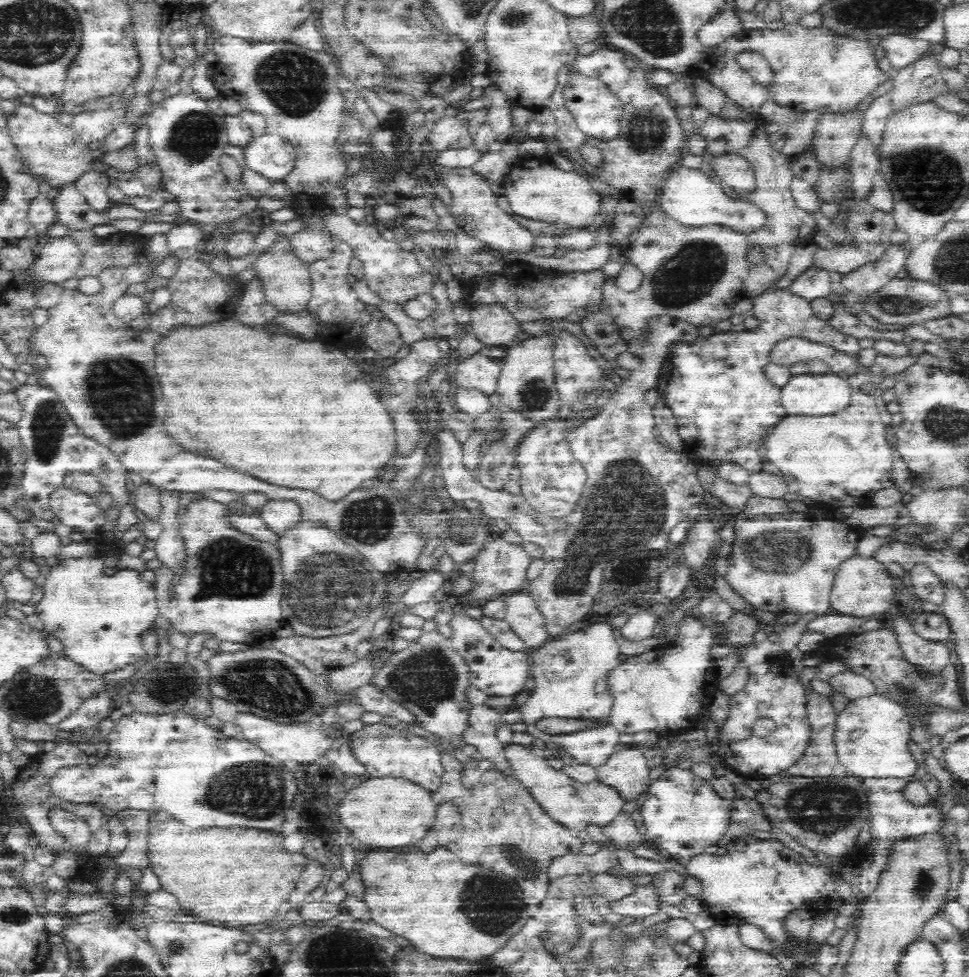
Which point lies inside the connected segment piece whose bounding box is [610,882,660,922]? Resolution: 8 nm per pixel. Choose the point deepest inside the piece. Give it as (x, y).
(645, 901)

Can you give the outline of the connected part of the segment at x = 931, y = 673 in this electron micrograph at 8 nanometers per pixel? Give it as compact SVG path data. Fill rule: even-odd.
M896 616L892 620L892 636L898 640L900 658L904 664L912 666L918 676L926 680L940 676L942 670L950 664L950 648L946 642L926 642L912 628L912 616Z

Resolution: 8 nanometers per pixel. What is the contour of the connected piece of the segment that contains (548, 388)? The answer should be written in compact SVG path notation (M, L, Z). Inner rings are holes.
M532 338L526 342L516 342L506 350L506 358L500 362L500 376L496 382L494 394L500 396L500 406L518 412L520 418L536 424L546 424L548 420L556 420L560 410L562 410L562 396L556 384L556 374L554 374L554 356L552 356L552 340L550 338Z

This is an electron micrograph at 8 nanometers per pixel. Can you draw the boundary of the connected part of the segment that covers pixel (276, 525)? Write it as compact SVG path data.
M268 500L262 508L260 508L260 514L258 518L266 524L266 528L272 532L272 534L280 534L288 528L292 528L296 522L302 520L300 516L300 506L294 502L294 500Z

